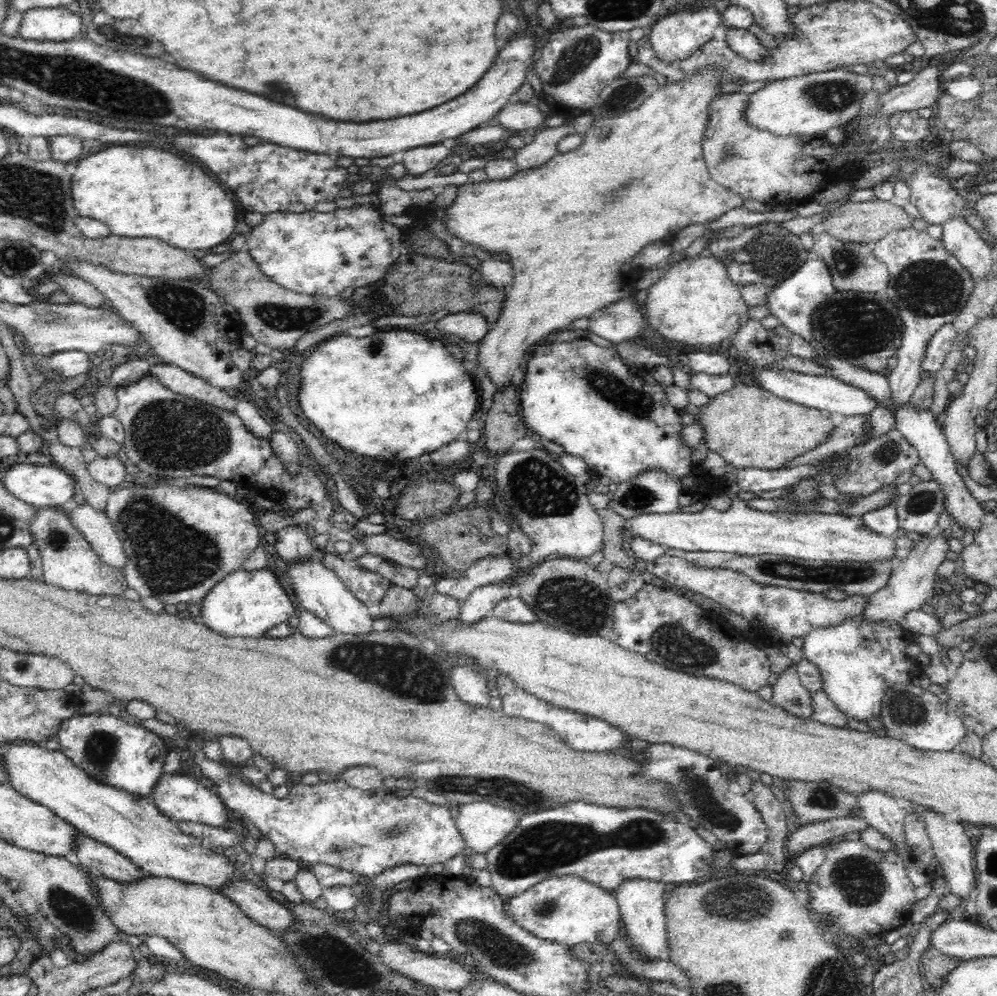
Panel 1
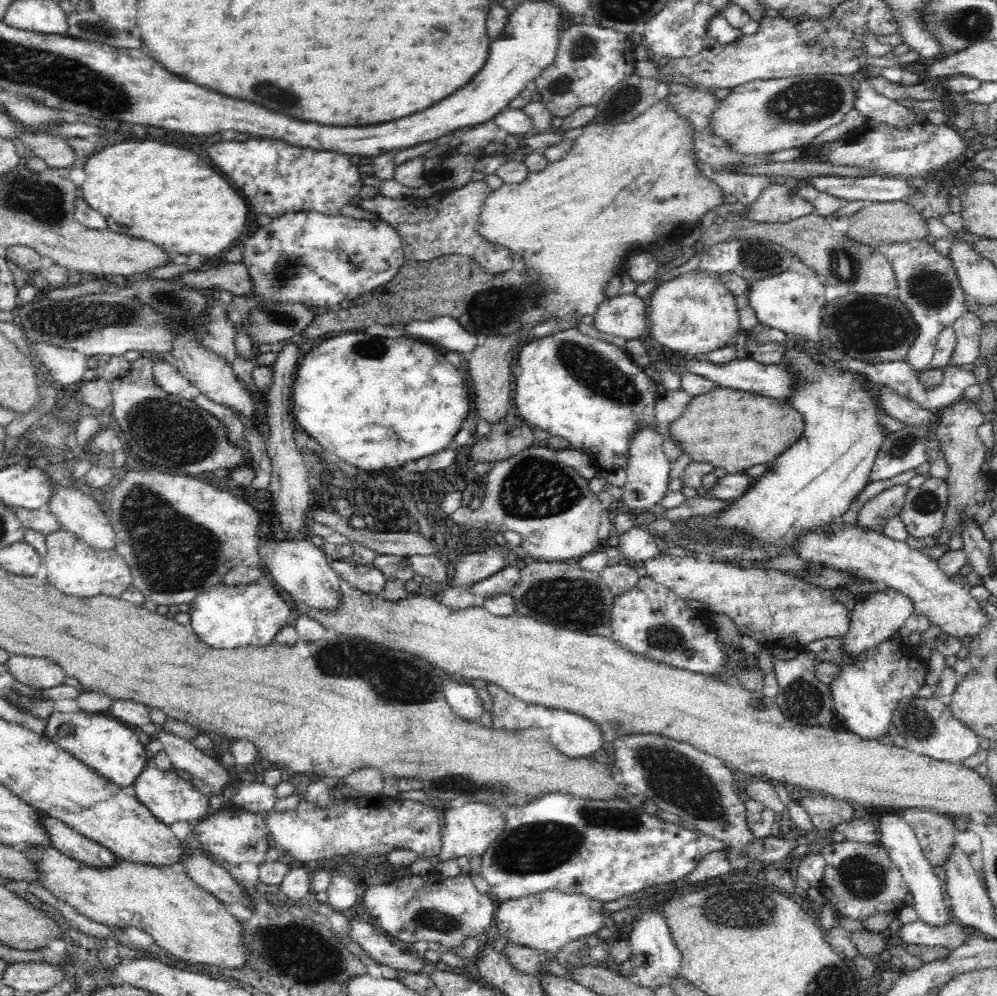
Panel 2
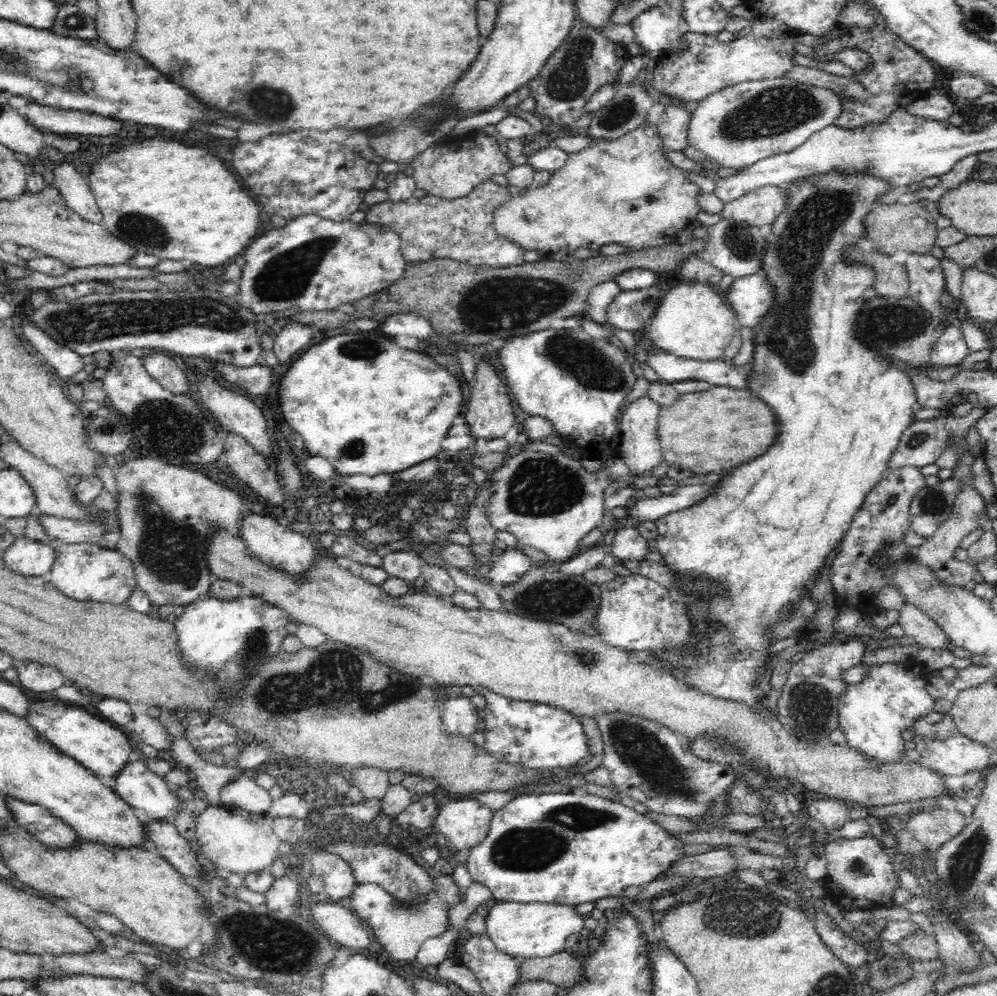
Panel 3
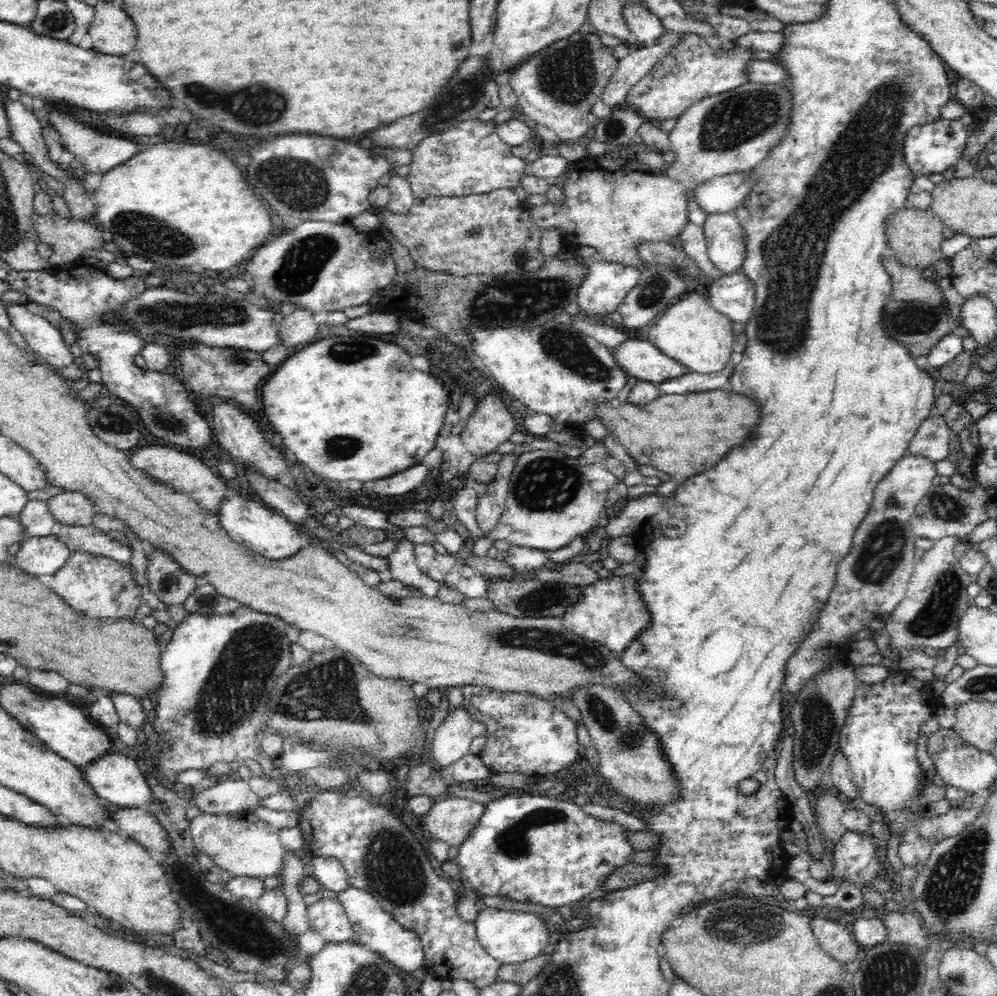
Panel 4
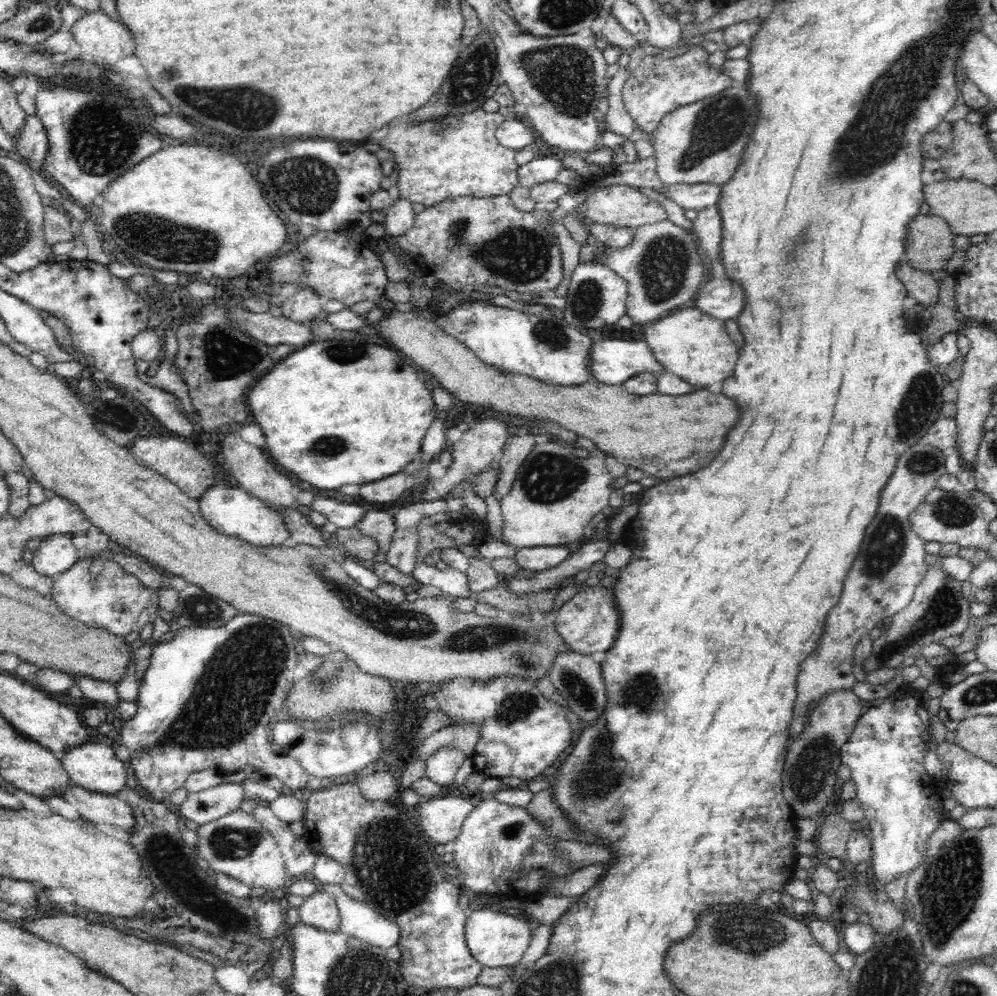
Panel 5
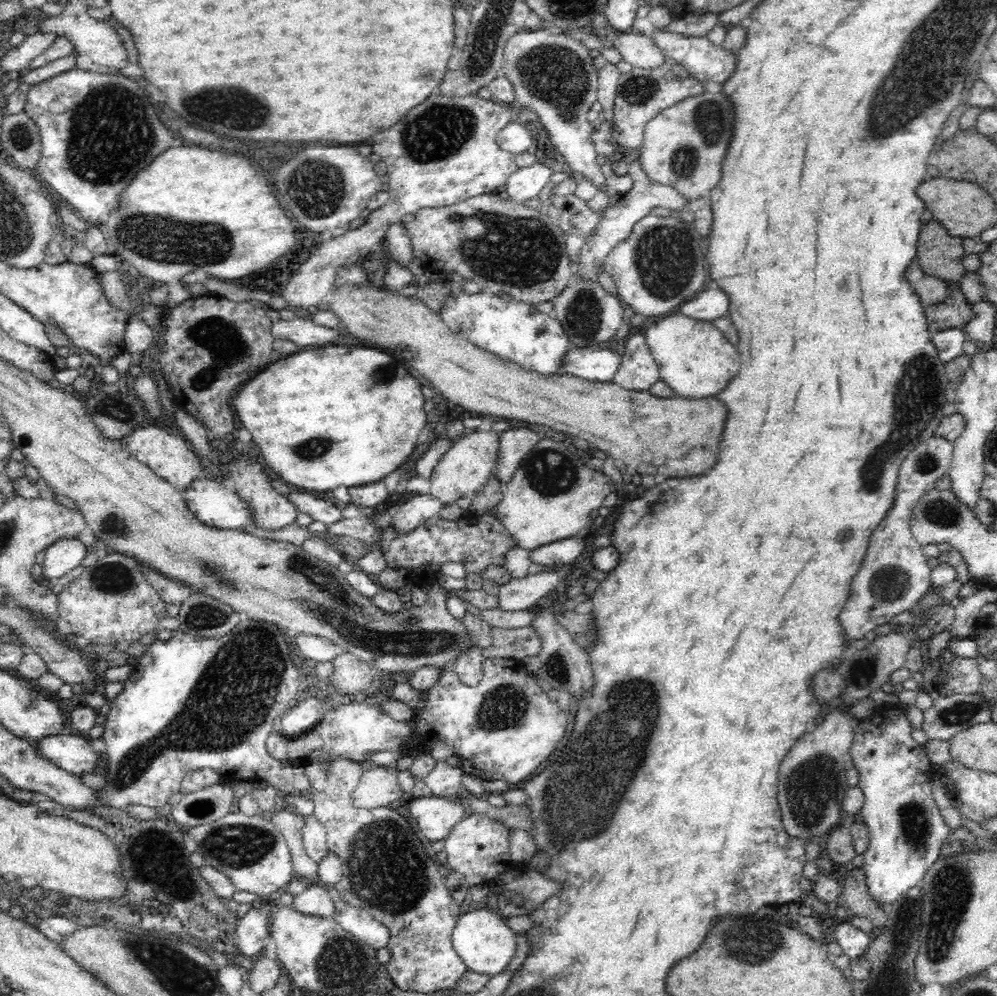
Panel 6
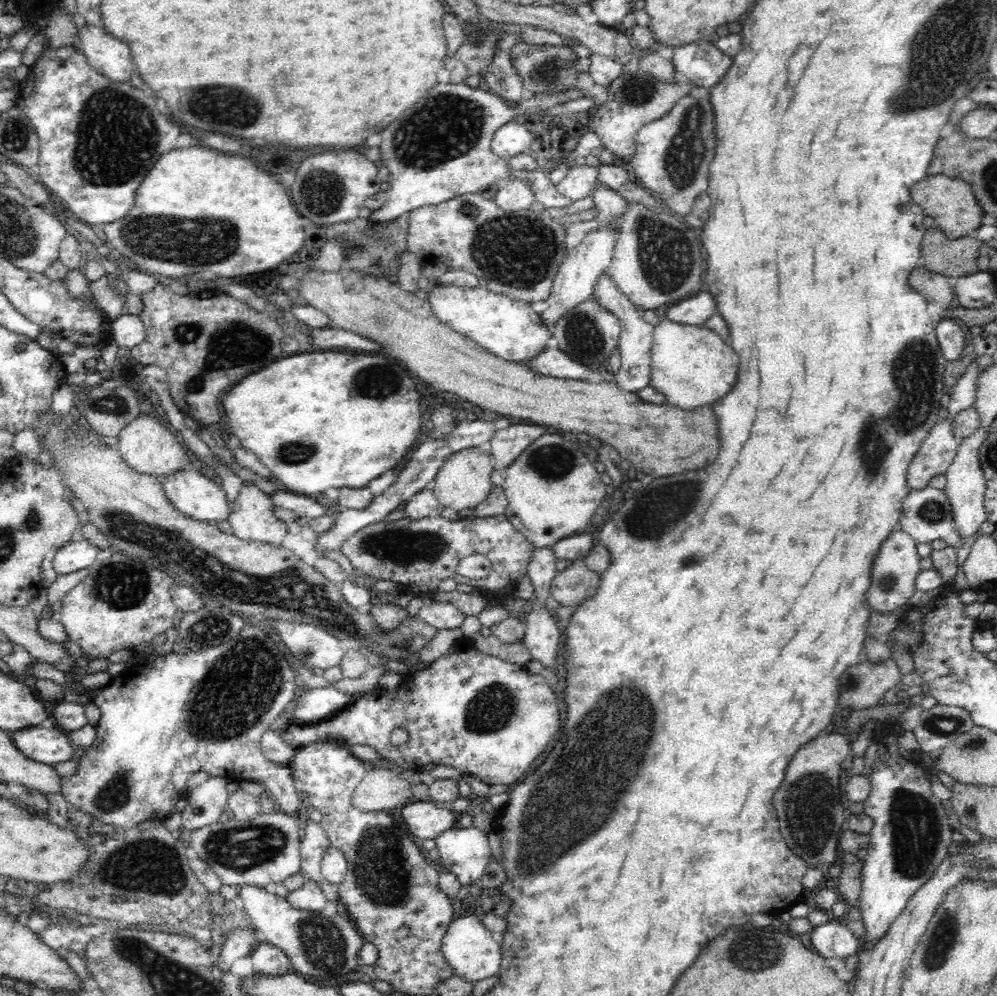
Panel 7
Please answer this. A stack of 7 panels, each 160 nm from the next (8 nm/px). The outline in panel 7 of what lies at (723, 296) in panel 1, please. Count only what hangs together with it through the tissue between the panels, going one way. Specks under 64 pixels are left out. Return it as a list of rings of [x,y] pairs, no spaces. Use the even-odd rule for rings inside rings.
[[[665,319],[653,327],[649,385],[661,392],[672,406],[706,406],[714,404],[732,390],[738,374],[738,355],[715,331],[690,323]]]

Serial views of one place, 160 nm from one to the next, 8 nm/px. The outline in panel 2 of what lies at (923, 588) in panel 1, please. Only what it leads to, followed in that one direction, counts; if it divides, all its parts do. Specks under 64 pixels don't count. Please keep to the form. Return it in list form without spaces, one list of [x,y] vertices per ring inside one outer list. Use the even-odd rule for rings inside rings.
[[[886,588],[884,590],[872,592],[866,596],[859,597],[852,614],[848,634],[842,642],[845,653],[858,654],[864,650],[877,646],[878,643],[884,642],[885,639],[891,638],[905,622],[914,615],[914,602],[911,601],[910,595],[902,594],[899,590]]]

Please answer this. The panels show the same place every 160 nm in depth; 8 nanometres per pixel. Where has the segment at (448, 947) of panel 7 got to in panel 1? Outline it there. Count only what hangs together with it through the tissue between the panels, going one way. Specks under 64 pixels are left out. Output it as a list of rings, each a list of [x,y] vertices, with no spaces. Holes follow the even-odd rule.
[[[549,875],[533,883],[522,894],[507,900],[506,904],[515,921],[536,938],[566,943],[568,946],[590,942],[605,949],[618,937],[621,914],[615,894],[582,875]]]

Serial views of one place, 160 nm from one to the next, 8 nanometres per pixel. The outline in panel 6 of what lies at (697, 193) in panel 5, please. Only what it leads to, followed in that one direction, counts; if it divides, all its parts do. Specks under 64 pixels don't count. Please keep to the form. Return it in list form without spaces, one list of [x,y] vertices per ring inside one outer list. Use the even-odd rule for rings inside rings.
[[[634,160],[629,164],[628,174],[632,178],[633,187],[623,195],[618,205],[611,206],[610,209],[604,211],[595,230],[585,238],[584,245],[580,248],[578,257],[575,260],[575,266],[572,264],[574,277],[583,276],[583,278],[598,282],[600,270],[603,267],[602,265],[605,264],[605,258],[609,255],[609,251],[612,250],[616,243],[631,233],[636,222],[644,218],[644,216],[648,216],[654,208],[668,208],[677,214],[687,209],[688,204],[690,204],[688,199],[684,199],[682,194],[676,192],[672,187],[650,181],[644,170],[642,170],[640,160]]]

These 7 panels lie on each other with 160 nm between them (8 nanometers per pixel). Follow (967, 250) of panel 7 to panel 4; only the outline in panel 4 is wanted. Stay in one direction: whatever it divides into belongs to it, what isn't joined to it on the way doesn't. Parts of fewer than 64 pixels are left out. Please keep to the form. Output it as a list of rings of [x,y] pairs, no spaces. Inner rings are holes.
[[[901,208],[900,211],[890,215],[884,222],[885,244],[890,255],[897,257],[899,261],[913,268],[926,268],[932,266],[936,260],[944,257],[942,252],[943,223],[936,214],[930,210],[915,210]]]

